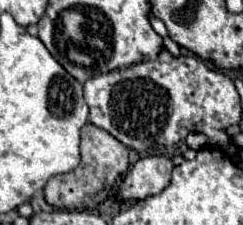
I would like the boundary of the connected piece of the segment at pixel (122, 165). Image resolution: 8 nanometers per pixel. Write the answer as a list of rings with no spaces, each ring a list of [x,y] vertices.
[[[85,123],[81,127],[81,163],[63,175],[55,175],[45,185],[45,201],[61,209],[97,209],[99,203],[113,197],[113,187],[129,169],[129,149],[105,129]]]

